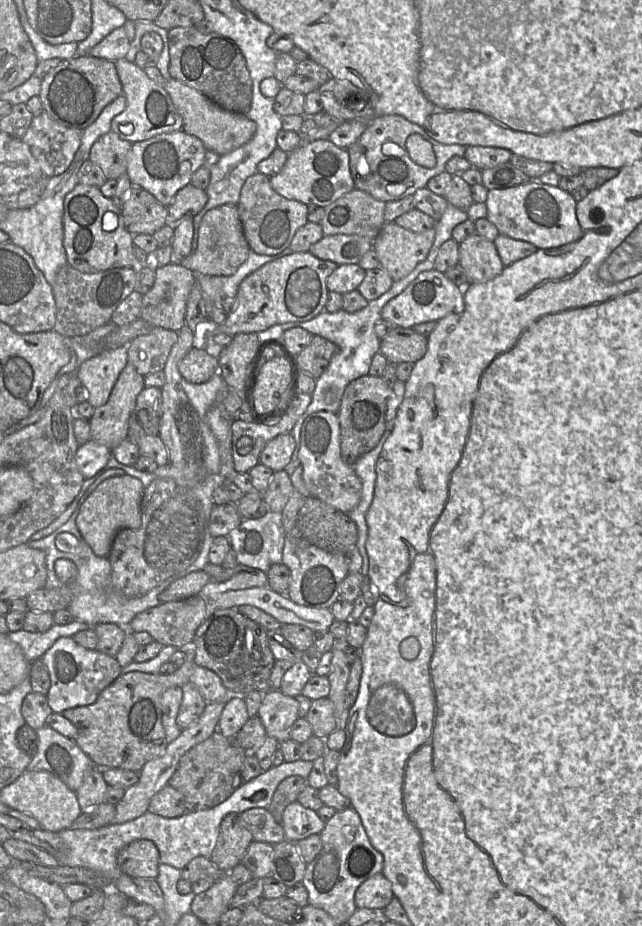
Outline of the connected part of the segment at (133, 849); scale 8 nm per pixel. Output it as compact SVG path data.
M147 839L130 842L117 855L119 872L131 877L156 879L159 864L158 848Z

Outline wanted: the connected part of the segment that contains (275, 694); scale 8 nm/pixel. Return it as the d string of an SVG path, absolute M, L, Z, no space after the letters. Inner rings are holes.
M278 690L263 693L257 717L261 720L266 734L282 742L288 739L288 732L299 718L299 703L296 698Z

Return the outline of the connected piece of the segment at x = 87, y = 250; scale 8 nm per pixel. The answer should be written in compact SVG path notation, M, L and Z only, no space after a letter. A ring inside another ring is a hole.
M78 183L64 199L63 246L70 266L83 273L95 273L111 268L133 268L140 270L145 266L133 253L133 235L125 226L121 209L112 198L105 197L100 188ZM113 212L118 217L118 227L107 232L102 227L103 215Z

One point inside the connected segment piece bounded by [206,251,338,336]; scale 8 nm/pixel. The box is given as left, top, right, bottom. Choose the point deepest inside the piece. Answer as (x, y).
(293, 288)

